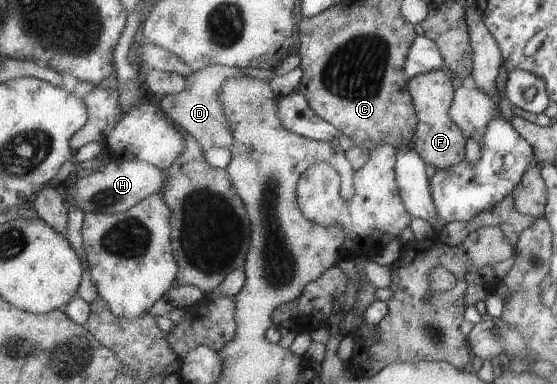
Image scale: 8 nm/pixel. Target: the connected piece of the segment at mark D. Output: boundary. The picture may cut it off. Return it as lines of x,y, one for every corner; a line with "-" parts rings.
208,65
187,77
187,87
182,92
170,93
157,99
162,113
179,125
189,136
195,136
205,151
212,147
232,148
234,146
233,129
219,99
221,84
230,77
245,76
238,68
226,65

